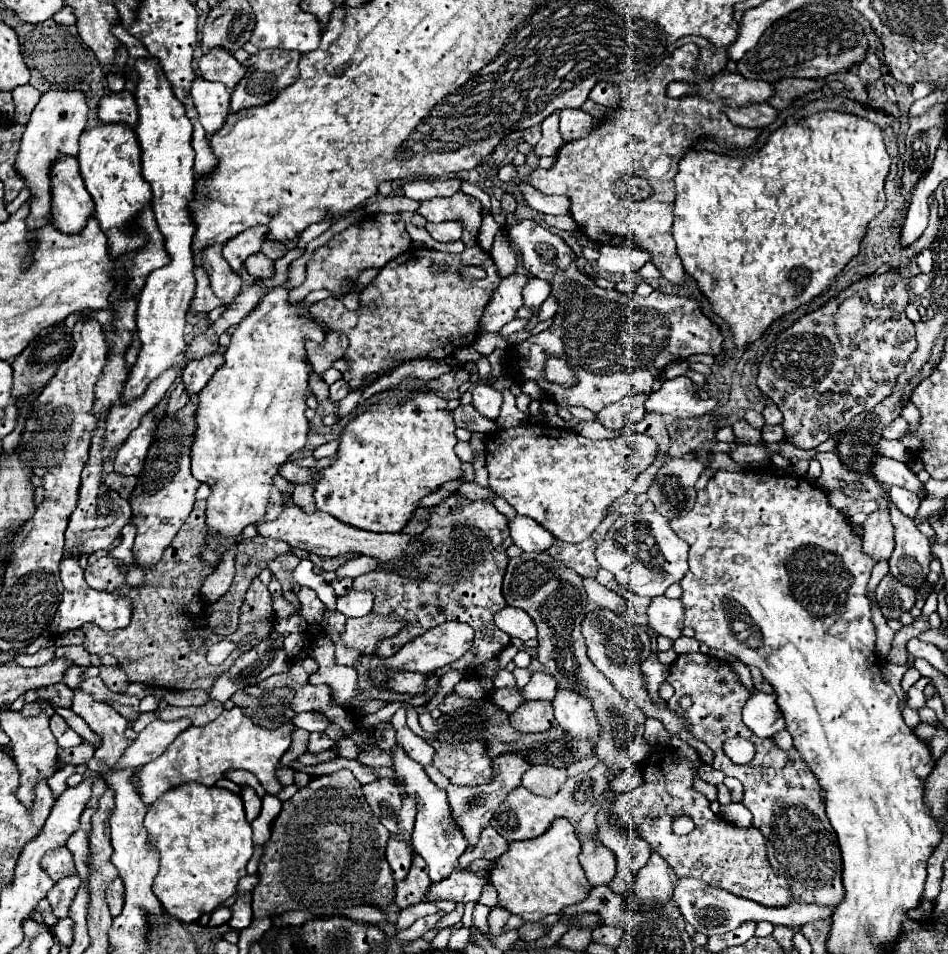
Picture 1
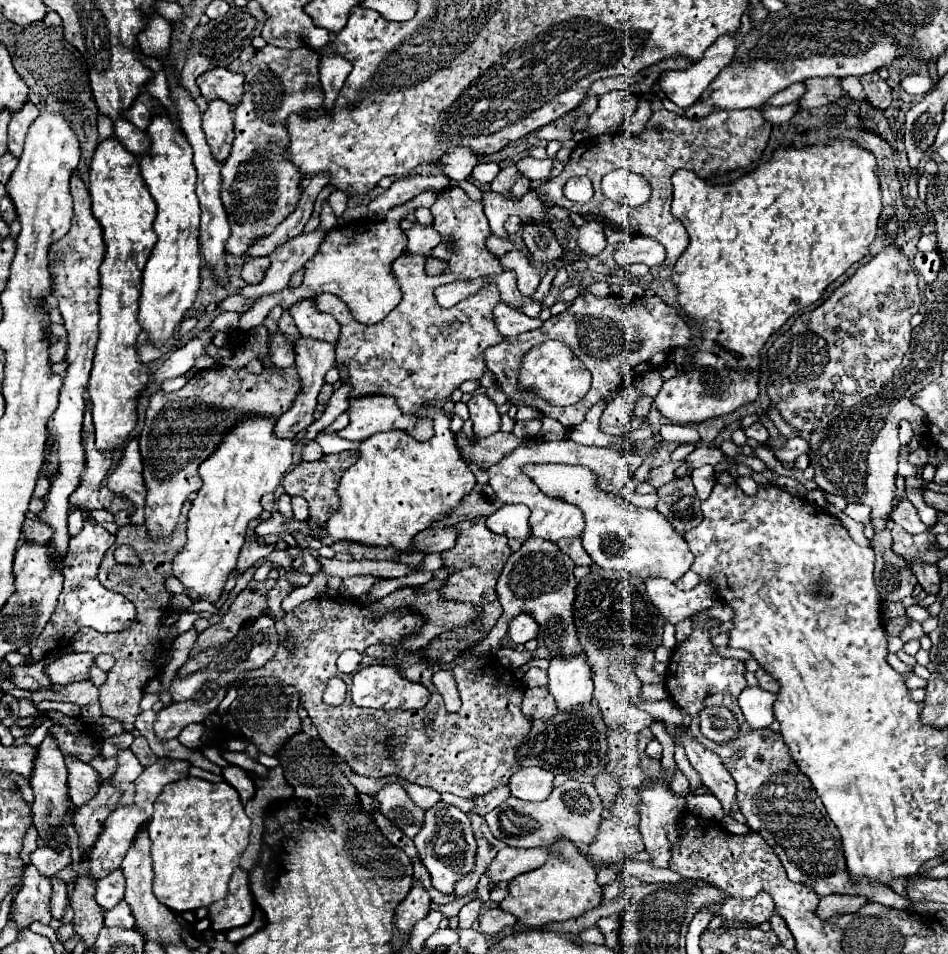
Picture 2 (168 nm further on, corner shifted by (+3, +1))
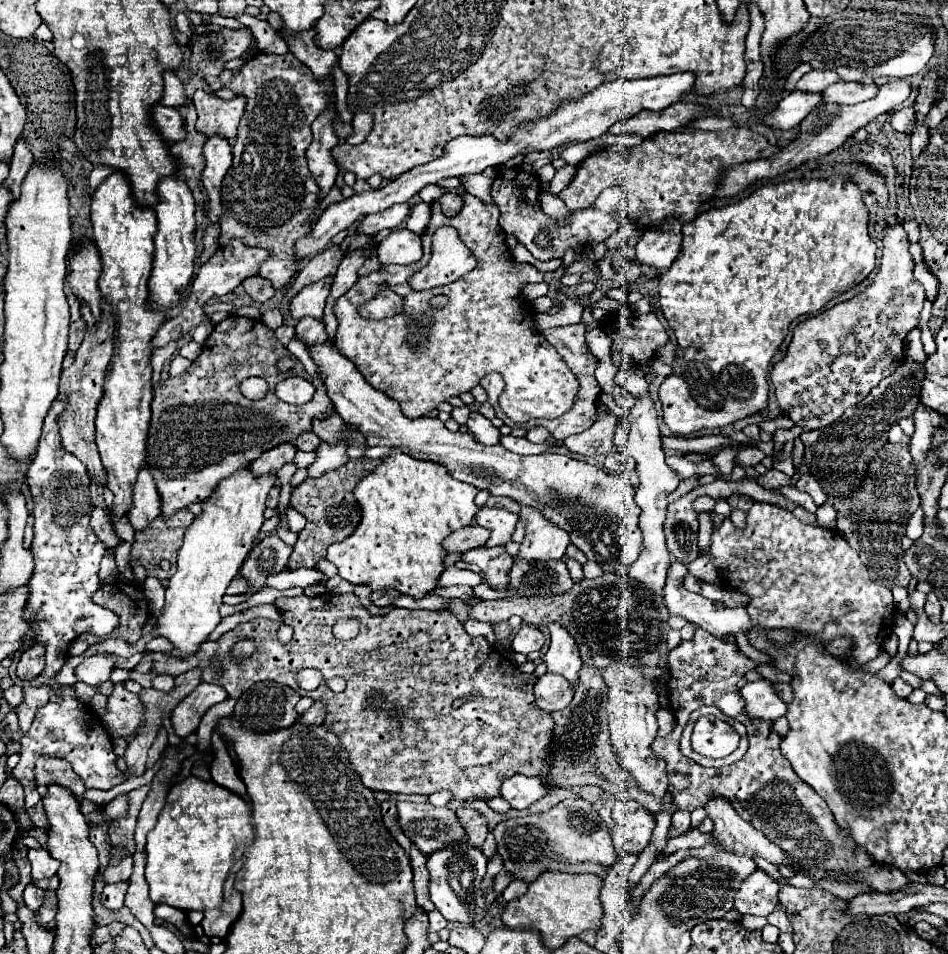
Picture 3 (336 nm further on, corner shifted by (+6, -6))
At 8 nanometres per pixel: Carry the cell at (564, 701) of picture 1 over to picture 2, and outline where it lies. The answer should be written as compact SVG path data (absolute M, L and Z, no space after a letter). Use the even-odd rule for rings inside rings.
M552 658L548 668L548 680L548 690L554 696L556 708L560 712L574 710L576 706L584 706L592 700L592 670L582 658Z

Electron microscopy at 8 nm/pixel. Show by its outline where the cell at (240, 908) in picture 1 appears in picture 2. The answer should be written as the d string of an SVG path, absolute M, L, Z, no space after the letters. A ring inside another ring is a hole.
M236 868L228 884L228 896L224 900L214 902L208 910L214 930L228 932L232 928L246 926L254 914L252 894L248 888L248 872Z

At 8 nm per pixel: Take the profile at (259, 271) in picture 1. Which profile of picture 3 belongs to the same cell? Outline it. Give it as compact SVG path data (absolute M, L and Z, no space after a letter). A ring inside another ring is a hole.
M259 275L245 279L245 281L243 281L243 287L245 287L247 295L249 295L251 299L259 301L259 303L263 303L263 301L267 301L267 299L271 299L271 297L275 295L275 289L271 287L271 283L269 283L267 279L259 277Z

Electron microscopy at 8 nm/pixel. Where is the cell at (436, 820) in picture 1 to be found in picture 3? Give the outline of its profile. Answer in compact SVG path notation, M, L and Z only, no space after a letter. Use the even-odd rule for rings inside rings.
M455 845L429 855L427 869L431 873L431 901L441 911L447 921L475 925L487 917L485 893L481 889L483 877L487 873L487 859L477 847Z

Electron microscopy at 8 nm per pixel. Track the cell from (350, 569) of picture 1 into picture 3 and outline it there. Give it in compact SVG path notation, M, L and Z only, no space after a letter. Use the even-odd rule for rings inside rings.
M481 583L475 587L473 587L474 594L480 599L480 600L498 600L498 599L504 599L512 597L516 594L516 590L494 590L487 583Z

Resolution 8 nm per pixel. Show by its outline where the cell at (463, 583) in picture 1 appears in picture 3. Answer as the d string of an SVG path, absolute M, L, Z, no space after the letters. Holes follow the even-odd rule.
M479 547L463 553L463 561L477 565L483 573L483 581L493 589L505 589L507 577L513 565L513 557L507 555L505 547Z

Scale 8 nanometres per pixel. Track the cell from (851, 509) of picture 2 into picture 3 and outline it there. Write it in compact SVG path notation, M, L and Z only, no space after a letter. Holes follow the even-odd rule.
M825 503L823 507L817 509L817 521L819 521L821 527L835 529L835 525L837 525L837 511L831 507L831 503Z

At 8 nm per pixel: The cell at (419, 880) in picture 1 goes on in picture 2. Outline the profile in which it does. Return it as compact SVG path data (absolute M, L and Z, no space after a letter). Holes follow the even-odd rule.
M414 882L408 896L400 902L400 906L396 908L394 914L394 924L396 928L400 928L404 934L408 934L412 930L412 924L416 924L418 920L422 920L430 910L430 894L428 890L422 886L422 882Z

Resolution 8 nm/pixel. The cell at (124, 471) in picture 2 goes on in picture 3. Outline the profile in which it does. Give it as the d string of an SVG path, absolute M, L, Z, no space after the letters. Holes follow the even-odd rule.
M147 469L139 471L137 483L133 487L133 499L135 503L129 511L129 521L135 531L143 531L155 517L159 517L161 511L161 497L157 495L157 487Z

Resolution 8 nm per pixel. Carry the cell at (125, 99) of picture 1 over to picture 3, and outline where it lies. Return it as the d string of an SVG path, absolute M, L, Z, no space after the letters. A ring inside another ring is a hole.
M157 105L153 109L153 125L165 141L177 143L185 139L185 121L181 119L181 113L175 107Z

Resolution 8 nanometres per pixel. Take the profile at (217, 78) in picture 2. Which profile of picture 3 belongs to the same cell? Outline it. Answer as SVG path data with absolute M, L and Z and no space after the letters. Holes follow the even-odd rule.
M195 91L193 105L197 109L197 131L205 137L221 135L227 141L237 137L237 127L245 111L245 97L235 97L231 101L223 101L213 93Z

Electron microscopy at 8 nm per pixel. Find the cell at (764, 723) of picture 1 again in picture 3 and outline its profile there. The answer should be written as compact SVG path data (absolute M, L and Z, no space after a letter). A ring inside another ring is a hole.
M767 679L747 683L741 689L741 697L747 703L747 715L749 717L761 717L761 719L775 721L775 719L783 717L787 711L787 705L775 693L773 683Z

